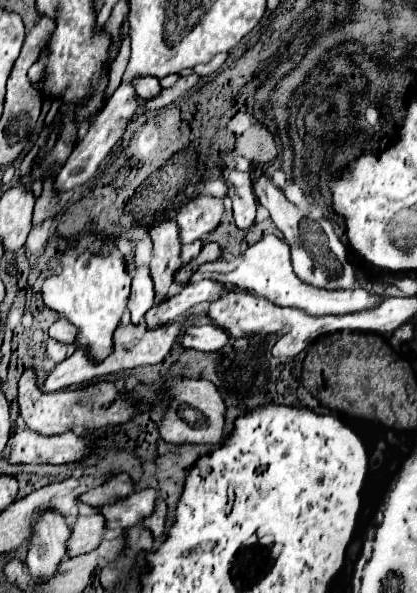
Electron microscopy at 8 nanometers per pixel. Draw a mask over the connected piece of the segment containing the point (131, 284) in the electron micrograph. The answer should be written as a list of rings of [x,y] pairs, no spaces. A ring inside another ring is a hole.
[[[83,234],[69,250],[61,254],[61,272],[49,276],[43,282],[41,296],[47,308],[65,316],[73,326],[79,328],[77,346],[87,348],[93,360],[103,360],[111,354],[113,332],[121,322],[123,310],[129,306],[131,322],[139,324],[143,314],[155,304],[153,280],[147,266],[137,266],[131,276],[127,274],[125,260],[113,242],[103,242],[93,234]],[[131,292],[131,296],[129,296]],[[129,298],[129,302],[127,302]]]

